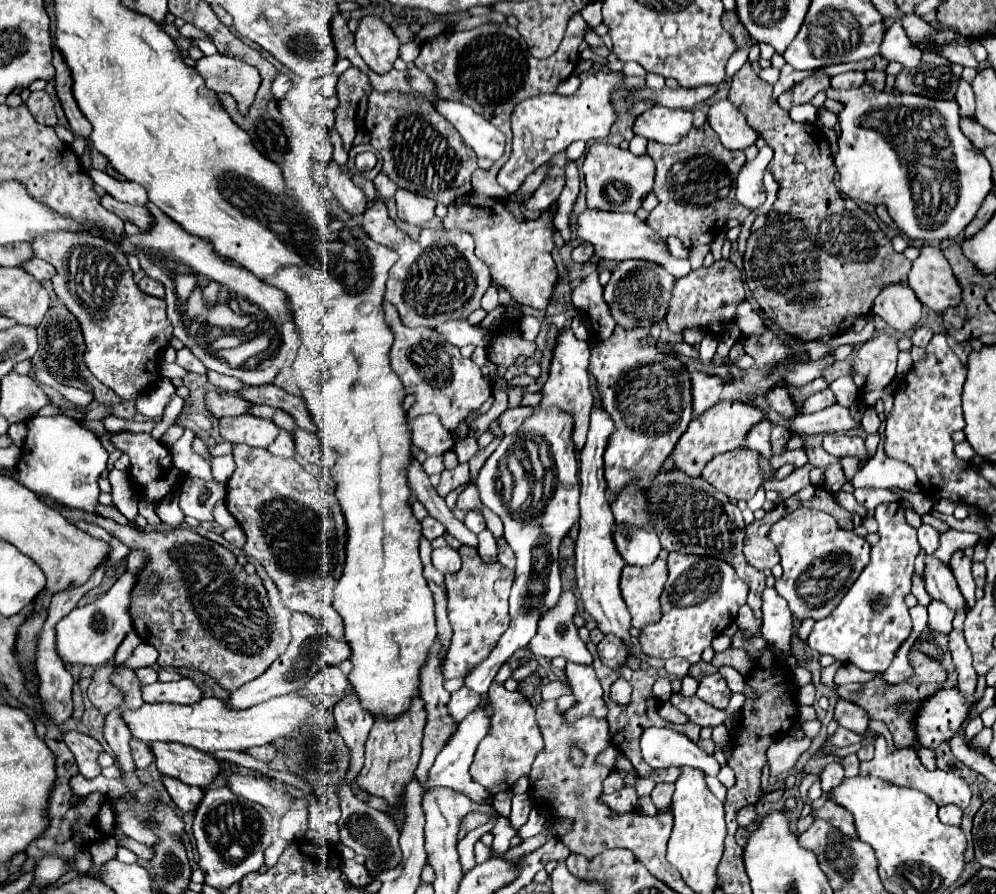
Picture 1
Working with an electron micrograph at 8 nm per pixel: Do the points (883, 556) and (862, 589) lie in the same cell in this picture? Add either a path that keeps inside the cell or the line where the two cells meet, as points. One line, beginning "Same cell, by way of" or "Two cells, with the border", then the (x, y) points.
Same cell, by way of (882, 572)

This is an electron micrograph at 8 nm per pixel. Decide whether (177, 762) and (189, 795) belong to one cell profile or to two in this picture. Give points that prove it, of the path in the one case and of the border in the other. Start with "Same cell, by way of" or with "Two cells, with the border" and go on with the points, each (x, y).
Two cells, with the border (163, 774), (178, 778), (185, 784), (201, 789)

